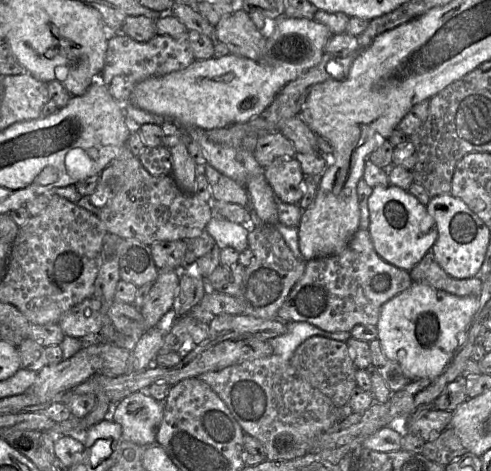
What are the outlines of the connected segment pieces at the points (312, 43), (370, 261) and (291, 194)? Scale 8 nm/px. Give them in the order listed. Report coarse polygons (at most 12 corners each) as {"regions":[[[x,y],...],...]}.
{"regions":[[[278,17],[259,59],[229,54],[138,83],[130,102],[180,127],[259,117],[332,35]],[[366,229],[306,261],[277,318],[328,332],[377,325],[413,284]],[[275,159],[264,176],[281,202],[299,203],[304,174],[296,159]]]}

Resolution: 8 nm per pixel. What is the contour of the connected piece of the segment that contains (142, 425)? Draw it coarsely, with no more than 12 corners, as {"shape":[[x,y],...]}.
{"shape":[[134,392],[116,404],[122,440],[149,447],[164,401]]}

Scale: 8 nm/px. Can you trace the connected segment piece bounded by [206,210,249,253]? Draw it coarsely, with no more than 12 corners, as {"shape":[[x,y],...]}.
{"shape":[[214,210],[206,231],[220,250],[248,248],[249,231]]}

